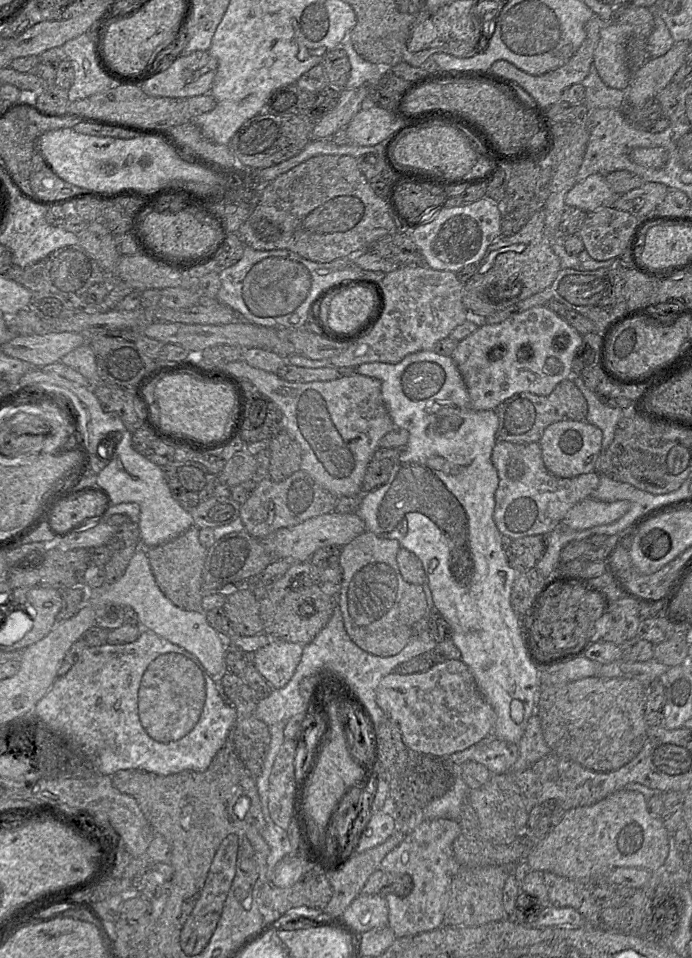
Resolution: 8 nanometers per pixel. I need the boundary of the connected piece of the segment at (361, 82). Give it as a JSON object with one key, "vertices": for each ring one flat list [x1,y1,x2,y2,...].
{"vertices":[[350,34,347,42,341,45,347,53,350,62,350,75,345,89,354,89,359,86,377,86,383,75,383,68,371,63,356,53,351,42]]}

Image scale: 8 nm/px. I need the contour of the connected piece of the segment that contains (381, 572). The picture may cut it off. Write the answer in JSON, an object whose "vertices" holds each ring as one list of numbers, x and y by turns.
{"vertices":[[365,531,340,550,342,583,338,605,345,630,359,648,380,657,398,654,409,642,413,625,427,614,422,585,408,583,401,576,397,564,400,548,395,539]]}

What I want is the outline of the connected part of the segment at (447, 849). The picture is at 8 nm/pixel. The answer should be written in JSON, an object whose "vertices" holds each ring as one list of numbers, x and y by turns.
{"vertices":[[439,818,419,823,404,840,381,861,380,869,394,876,394,892,385,896,388,905,388,927,396,938,413,936,441,927,449,899,449,885,460,864,452,849,454,840,461,834,458,820]]}

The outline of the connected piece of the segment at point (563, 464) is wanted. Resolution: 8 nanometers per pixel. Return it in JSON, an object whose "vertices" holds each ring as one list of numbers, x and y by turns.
{"vertices":[[562,420,549,425,539,441,546,469,554,476,572,478,595,470,602,451,603,432,586,420]]}

